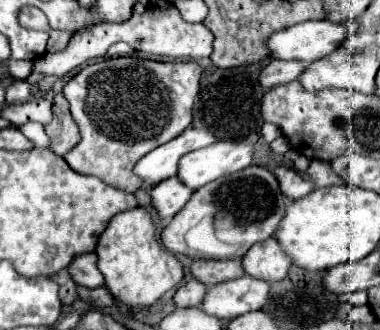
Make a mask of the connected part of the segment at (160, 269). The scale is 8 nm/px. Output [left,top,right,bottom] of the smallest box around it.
[94,207,184,307]

